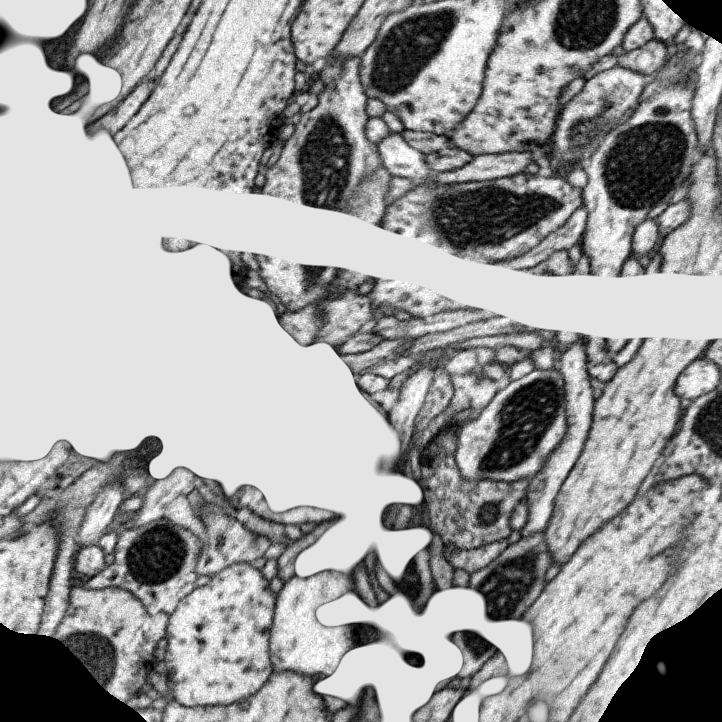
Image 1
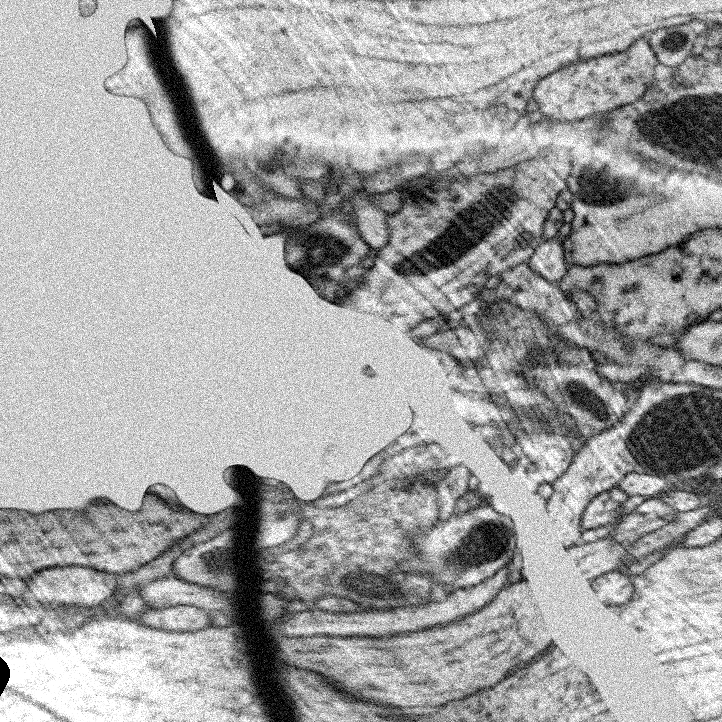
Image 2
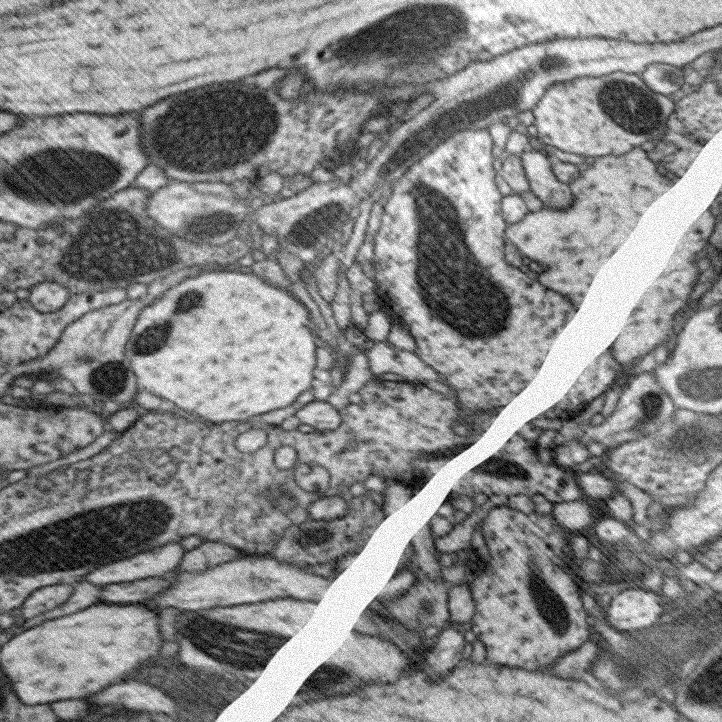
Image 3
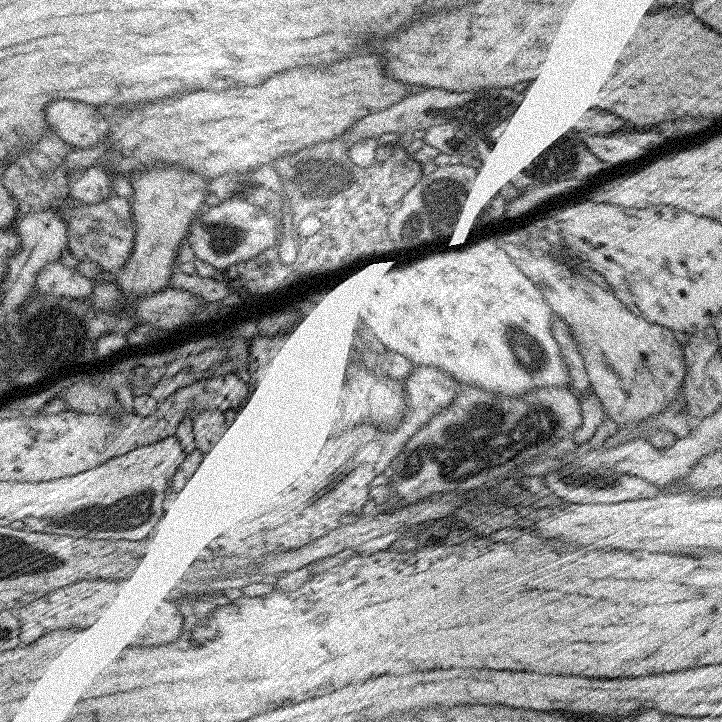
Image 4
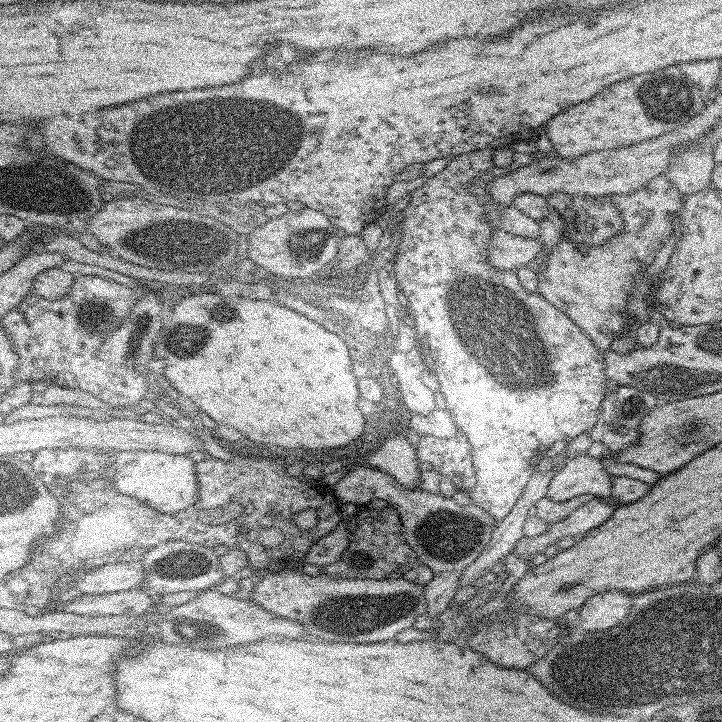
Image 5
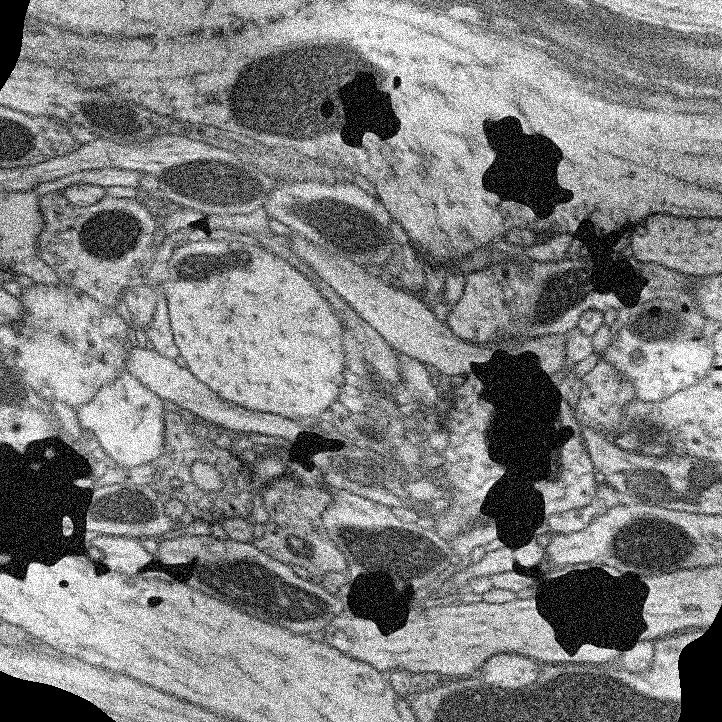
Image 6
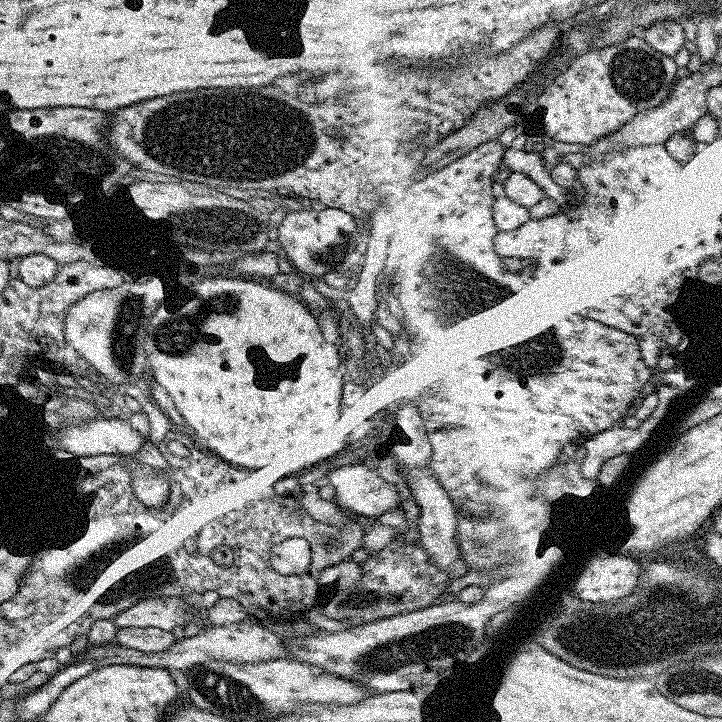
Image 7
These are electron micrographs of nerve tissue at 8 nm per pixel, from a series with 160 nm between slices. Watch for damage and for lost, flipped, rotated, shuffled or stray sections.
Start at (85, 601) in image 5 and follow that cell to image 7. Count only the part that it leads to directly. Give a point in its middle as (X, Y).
(147, 640)

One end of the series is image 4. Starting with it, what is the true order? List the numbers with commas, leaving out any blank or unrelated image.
4, 2, 1, 6, 5, 7, 3

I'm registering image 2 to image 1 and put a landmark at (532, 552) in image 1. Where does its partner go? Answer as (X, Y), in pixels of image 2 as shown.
(317, 630)

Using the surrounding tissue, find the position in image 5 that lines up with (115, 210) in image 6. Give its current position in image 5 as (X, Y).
(85, 292)

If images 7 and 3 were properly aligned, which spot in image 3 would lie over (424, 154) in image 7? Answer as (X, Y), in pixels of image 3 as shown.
(415, 127)

